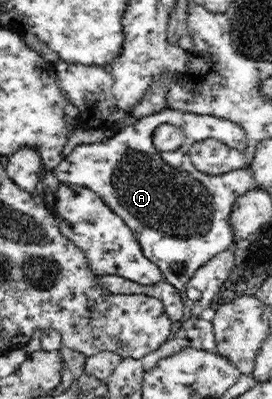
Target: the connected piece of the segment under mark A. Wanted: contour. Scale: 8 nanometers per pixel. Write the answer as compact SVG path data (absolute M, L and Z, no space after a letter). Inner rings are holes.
M166 108L160 113L149 114L148 117L138 119L136 124L122 128L108 140L77 145L52 170L60 183L78 183L82 186L92 187L102 200L105 200L114 212L121 215L129 227L135 231L145 257L161 270L165 281L176 288L185 290L186 284L193 274L213 256L216 256L216 253L233 249L236 237L234 237L234 230L230 223L230 218L232 218L230 214L232 214L237 199L246 194L251 186L254 186L251 168L210 175L204 174L193 165L188 151L195 142L207 138L218 139L224 144L242 151L247 147L246 132L238 124L230 122L226 118L197 115ZM162 124L178 126L184 131L187 139L176 152L158 151L152 143L155 129Z

